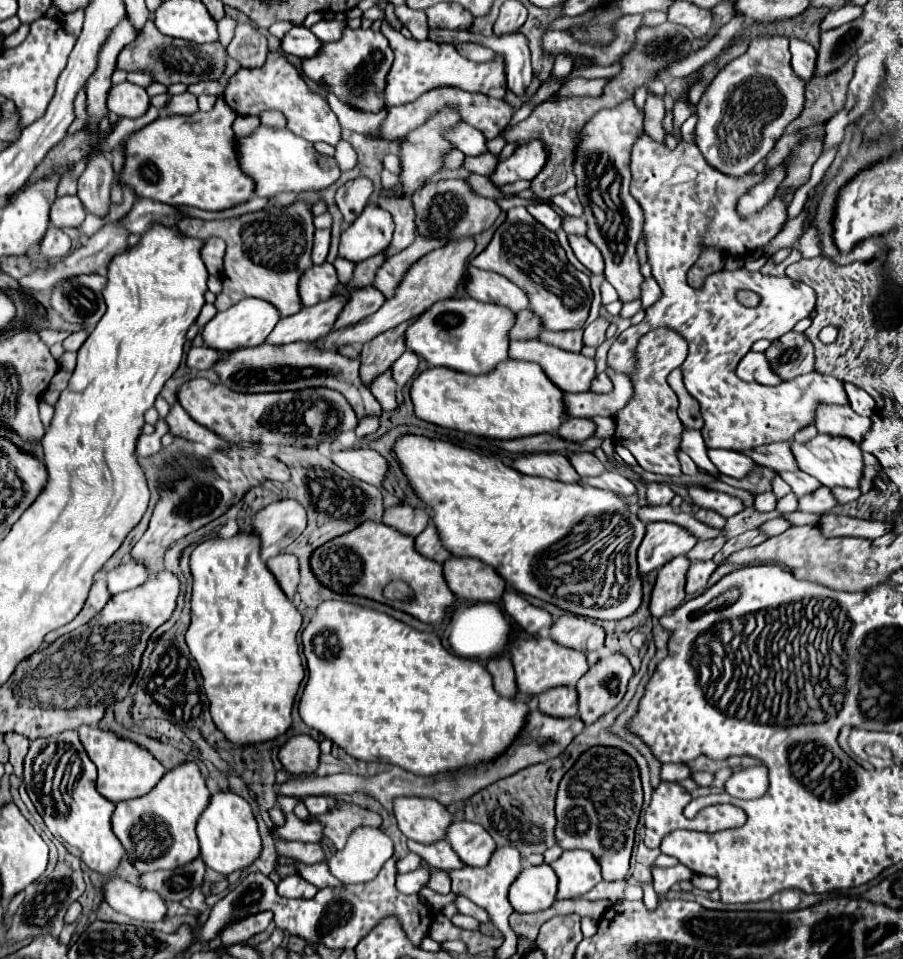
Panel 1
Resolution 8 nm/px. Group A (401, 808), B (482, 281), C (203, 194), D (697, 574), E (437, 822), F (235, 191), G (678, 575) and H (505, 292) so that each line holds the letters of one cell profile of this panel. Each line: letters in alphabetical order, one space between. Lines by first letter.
A E
B H
C F
D
G

